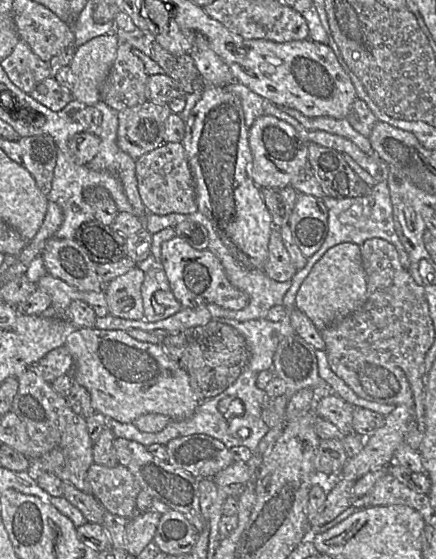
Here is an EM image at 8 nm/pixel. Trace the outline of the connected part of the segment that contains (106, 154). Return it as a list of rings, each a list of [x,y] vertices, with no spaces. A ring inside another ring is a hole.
[[[99,102],[96,106],[103,115],[103,128],[101,131],[100,129],[94,130],[94,135],[98,136],[101,140],[99,151],[96,155],[96,158],[94,161],[90,161],[88,164],[86,164],[87,168],[93,171],[98,172],[109,172],[113,176],[115,176],[121,183],[124,193],[129,201],[129,203],[133,207],[133,214],[137,213],[144,213],[144,217],[139,217],[144,221],[145,226],[145,216],[146,211],[144,210],[144,205],[142,203],[142,200],[140,198],[138,189],[137,189],[137,179],[135,175],[135,161],[132,159],[128,154],[124,153],[117,145],[117,130],[118,130],[118,111],[109,108],[106,104],[103,102]]]

